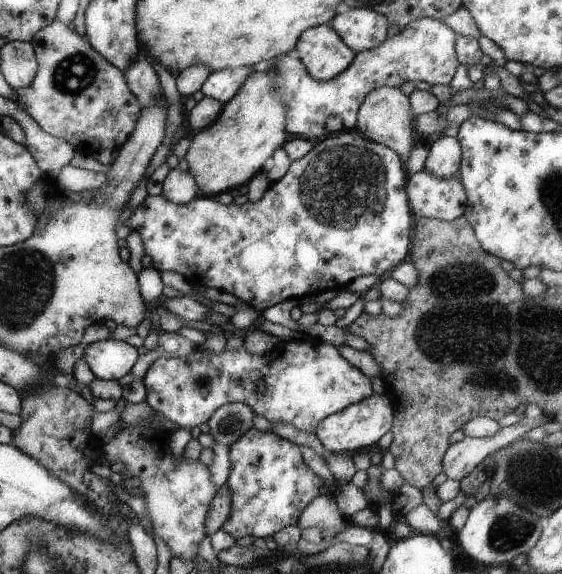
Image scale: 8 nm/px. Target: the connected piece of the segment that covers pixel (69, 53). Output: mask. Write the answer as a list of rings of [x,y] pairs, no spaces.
[[[58,19],[44,28],[35,37],[33,44],[40,60],[40,69],[31,86],[16,89],[18,102],[49,134],[71,141],[78,146],[79,152],[95,156],[101,148],[120,149],[133,134],[143,109],[138,97],[128,87],[124,72],[113,66],[95,48],[89,36],[79,36],[71,24],[67,26]]]

